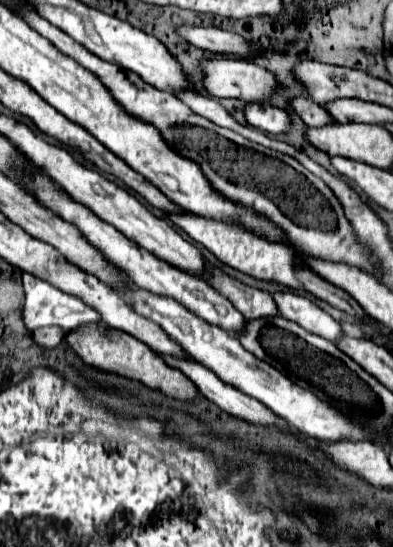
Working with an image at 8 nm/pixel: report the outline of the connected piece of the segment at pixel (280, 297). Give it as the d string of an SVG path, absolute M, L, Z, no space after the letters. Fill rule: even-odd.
M286 290L286 292L272 292L270 296L274 298L278 312L284 318L300 322L300 326L306 326L306 330L310 330L312 334L330 338L334 342L334 334L342 330L340 324L330 314L326 314L322 308L318 308L312 300L308 300L302 294Z

